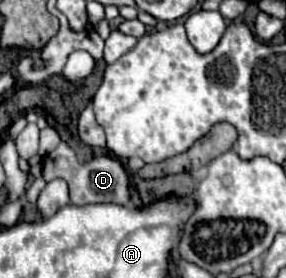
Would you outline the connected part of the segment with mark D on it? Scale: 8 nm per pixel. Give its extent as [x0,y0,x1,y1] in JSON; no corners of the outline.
[44,143,130,205]

